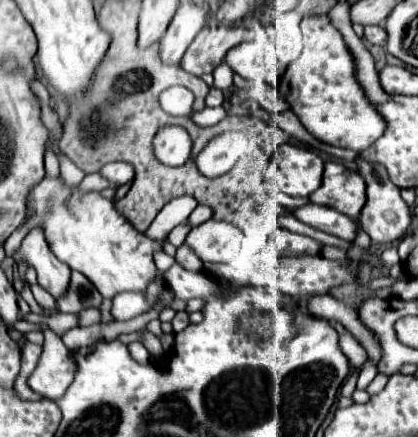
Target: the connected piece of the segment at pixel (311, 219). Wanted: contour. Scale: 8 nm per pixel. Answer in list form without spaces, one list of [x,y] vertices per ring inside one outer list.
[[[306,203],[298,209],[292,211],[296,219],[300,219],[302,223],[320,229],[324,233],[336,235],[344,241],[352,241],[356,237],[356,225],[354,221],[350,221],[348,217],[344,217],[342,213],[336,213],[334,209],[328,209],[324,205],[316,205],[316,203]]]

